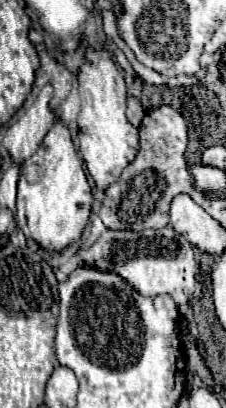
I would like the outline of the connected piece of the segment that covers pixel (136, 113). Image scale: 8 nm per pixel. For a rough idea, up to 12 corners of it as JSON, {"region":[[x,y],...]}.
{"region":[[128,98],[126,118],[140,126],[144,108],[138,98]]}

